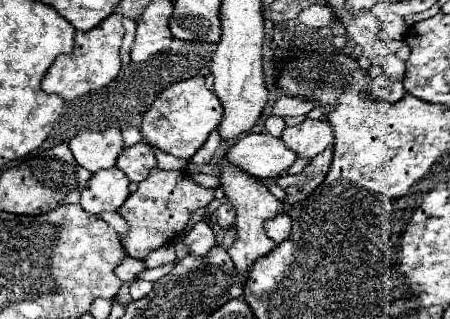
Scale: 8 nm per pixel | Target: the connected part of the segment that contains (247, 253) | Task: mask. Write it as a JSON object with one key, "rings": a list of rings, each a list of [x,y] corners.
{"rings":[[[222,156],[218,164],[220,164],[220,188],[224,190],[226,198],[230,200],[230,204],[236,210],[236,224],[234,224],[236,226],[236,240],[234,240],[232,248],[228,250],[228,254],[232,258],[236,270],[246,274],[248,268],[256,262],[256,258],[266,256],[268,252],[272,252],[276,248],[276,244],[264,232],[264,222],[282,214],[284,202],[274,198],[272,192],[262,182],[258,182],[254,176],[250,176],[242,168],[234,166],[232,162],[228,162],[226,156]]]}

